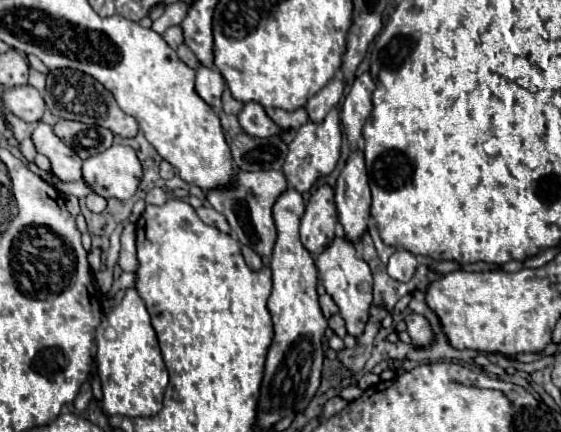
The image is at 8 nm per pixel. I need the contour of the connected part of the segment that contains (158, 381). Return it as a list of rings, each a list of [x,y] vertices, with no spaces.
[[[129,288],[121,304],[103,316],[97,328],[97,364],[103,386],[103,412],[107,416],[155,416],[161,410],[163,392],[167,388],[167,368],[149,312],[135,288]]]

